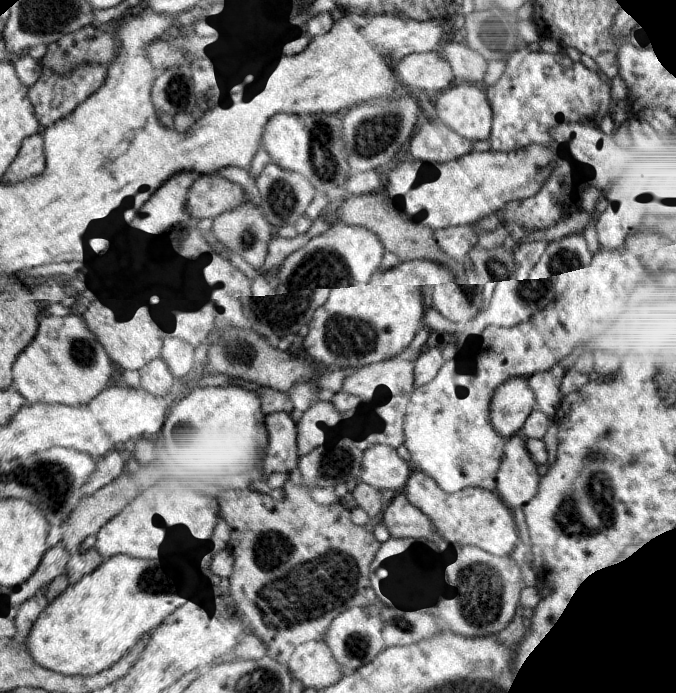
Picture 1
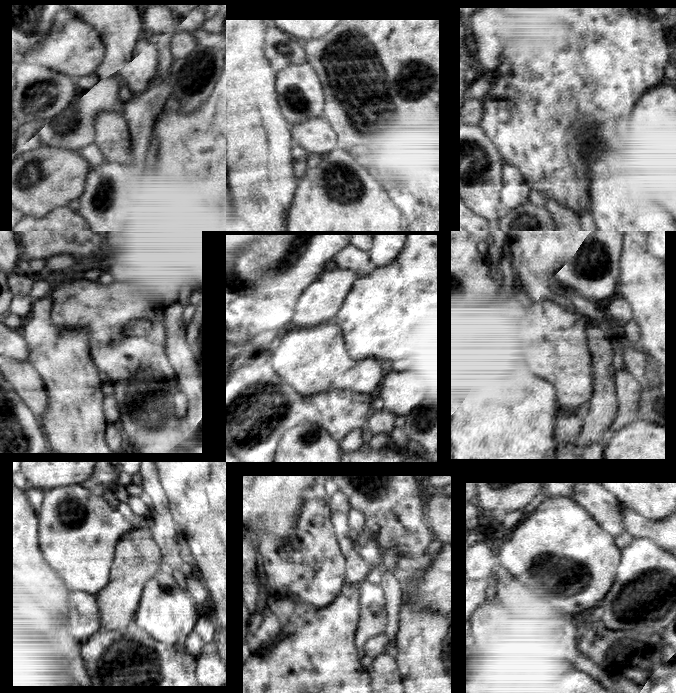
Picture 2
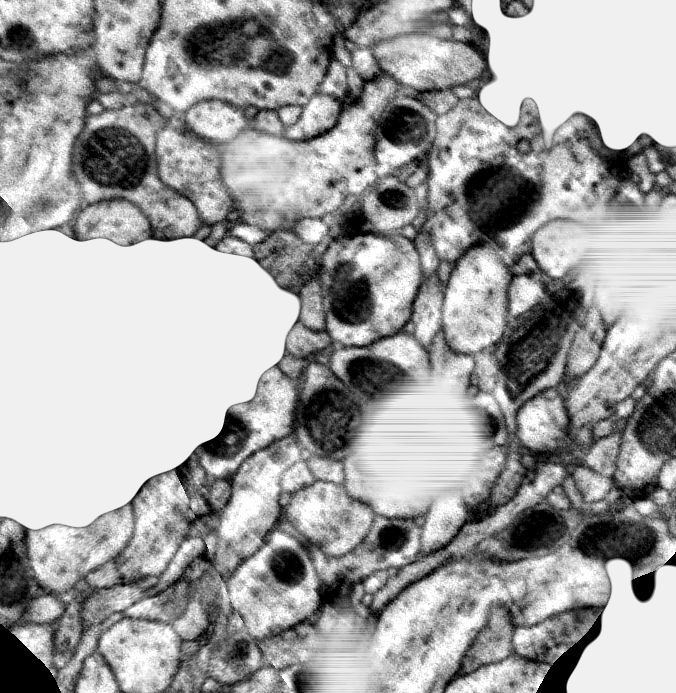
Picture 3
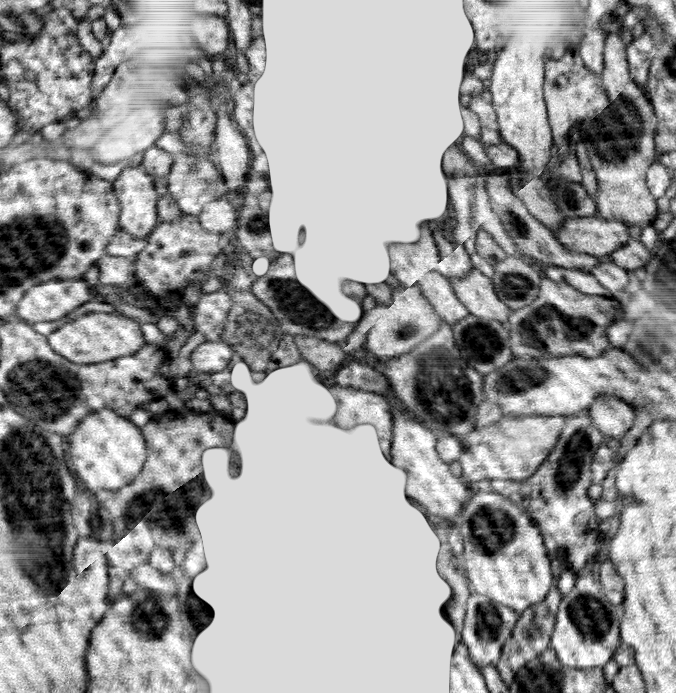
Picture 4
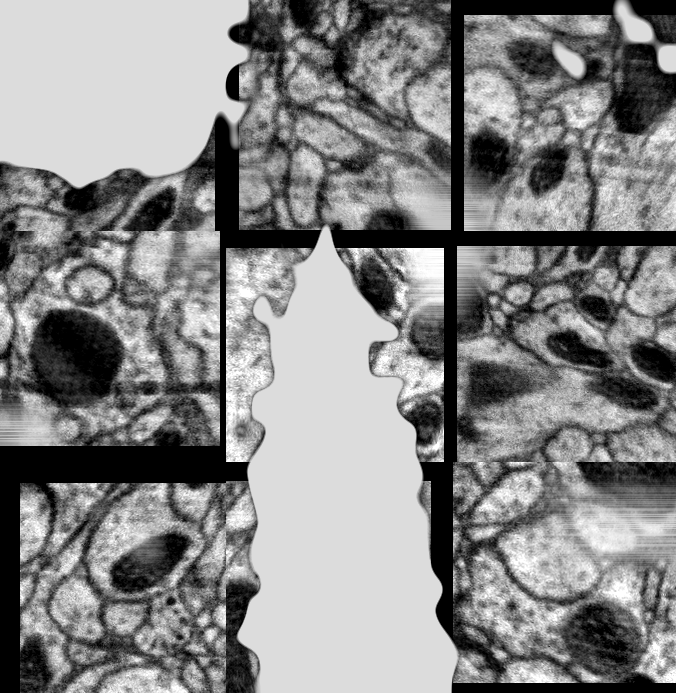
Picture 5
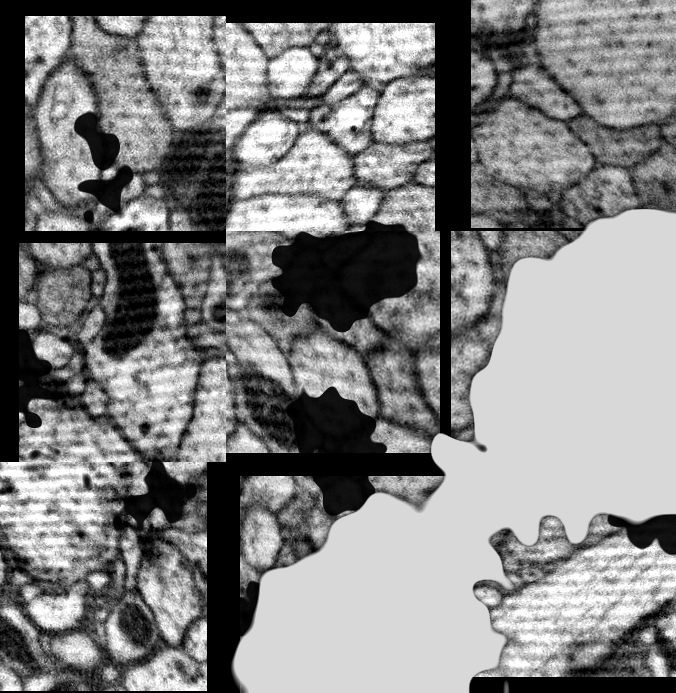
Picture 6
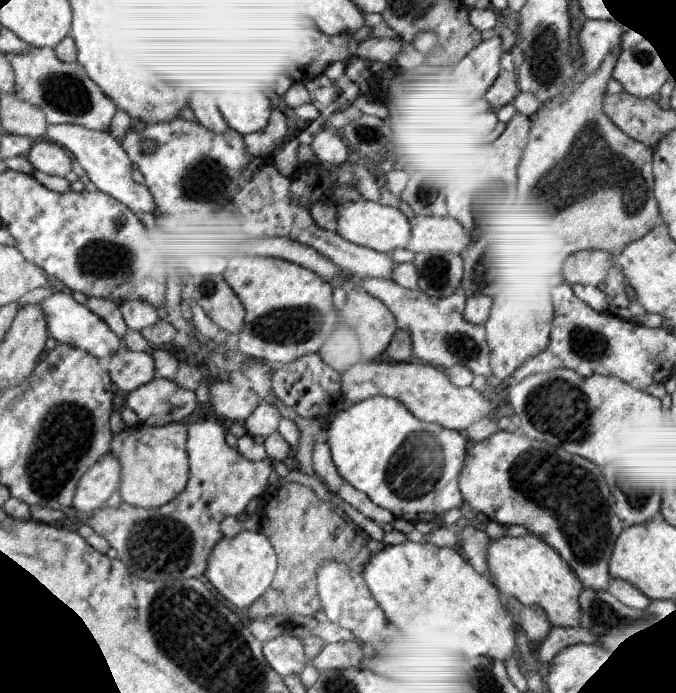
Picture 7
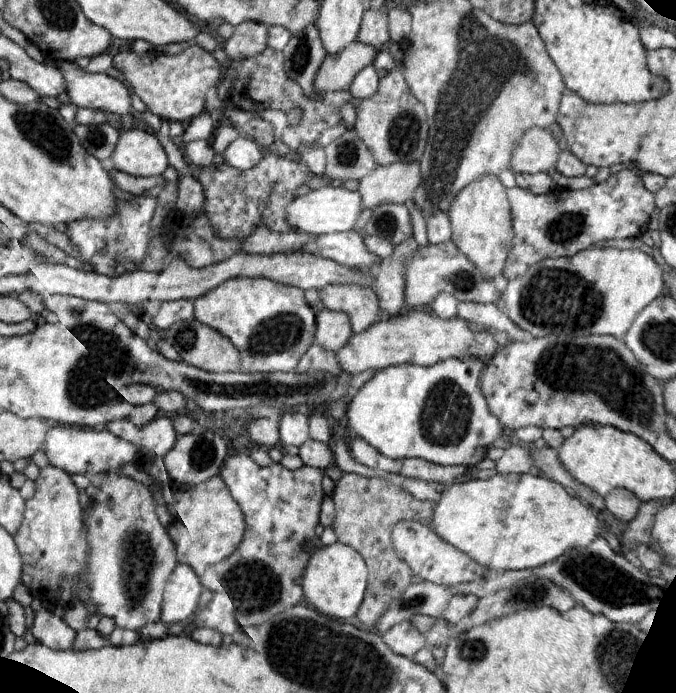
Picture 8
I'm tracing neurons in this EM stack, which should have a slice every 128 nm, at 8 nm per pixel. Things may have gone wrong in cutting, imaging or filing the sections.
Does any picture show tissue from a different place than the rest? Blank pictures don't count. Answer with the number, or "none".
6

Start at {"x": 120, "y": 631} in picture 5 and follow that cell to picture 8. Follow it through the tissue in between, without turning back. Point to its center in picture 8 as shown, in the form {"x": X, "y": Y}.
{"x": 333, "y": 328}

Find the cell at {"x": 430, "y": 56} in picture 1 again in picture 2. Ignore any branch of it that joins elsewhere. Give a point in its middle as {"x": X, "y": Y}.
{"x": 29, "y": 384}

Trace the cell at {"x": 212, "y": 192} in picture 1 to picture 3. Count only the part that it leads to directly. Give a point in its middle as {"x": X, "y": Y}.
{"x": 449, "y": 513}

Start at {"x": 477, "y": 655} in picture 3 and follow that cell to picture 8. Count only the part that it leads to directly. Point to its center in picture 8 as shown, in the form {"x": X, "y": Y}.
{"x": 484, "y": 83}

